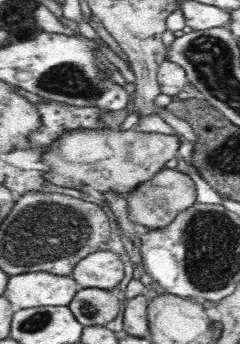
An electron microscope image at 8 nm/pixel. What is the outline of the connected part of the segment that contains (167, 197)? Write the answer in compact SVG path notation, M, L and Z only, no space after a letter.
M163 167L153 176L125 195L129 219L134 224L138 223L150 230L161 229L161 227L169 225L181 211L191 207L196 202L197 197L195 183L191 177L179 172L176 168Z

